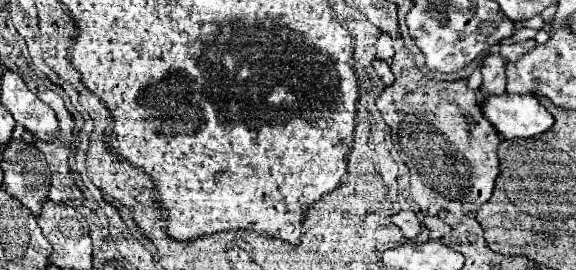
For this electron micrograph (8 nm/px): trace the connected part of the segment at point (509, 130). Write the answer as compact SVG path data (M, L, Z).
M495 95L483 103L483 115L505 137L533 137L553 127L553 115L535 95Z

